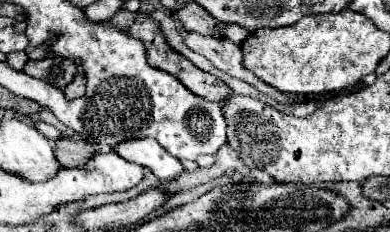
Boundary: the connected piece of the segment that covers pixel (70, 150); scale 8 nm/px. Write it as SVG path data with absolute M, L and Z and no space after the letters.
M61 136L51 146L61 166L81 166L95 152L95 148L87 140L75 140L71 136Z

